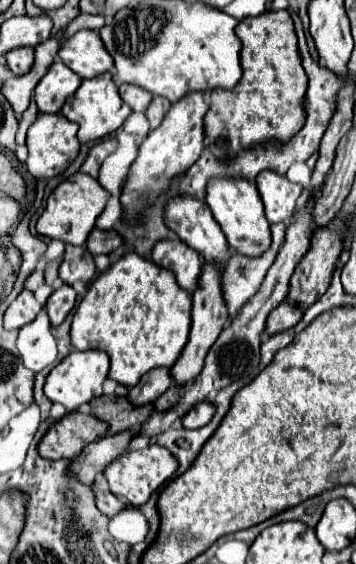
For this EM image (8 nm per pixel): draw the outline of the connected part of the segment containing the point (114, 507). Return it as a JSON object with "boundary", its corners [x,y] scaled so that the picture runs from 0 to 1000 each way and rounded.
{"boundary":[[[270,856],[258,860],[258,874],[264,874],[264,881],[270,881],[270,899],[292,910],[292,913],[320,913],[320,910],[331,910],[331,906],[343,906],[348,899],[354,899],[354,892],[343,892],[343,888],[331,888],[326,885],[326,878],[315,878],[309,871],[270,871]]]}

